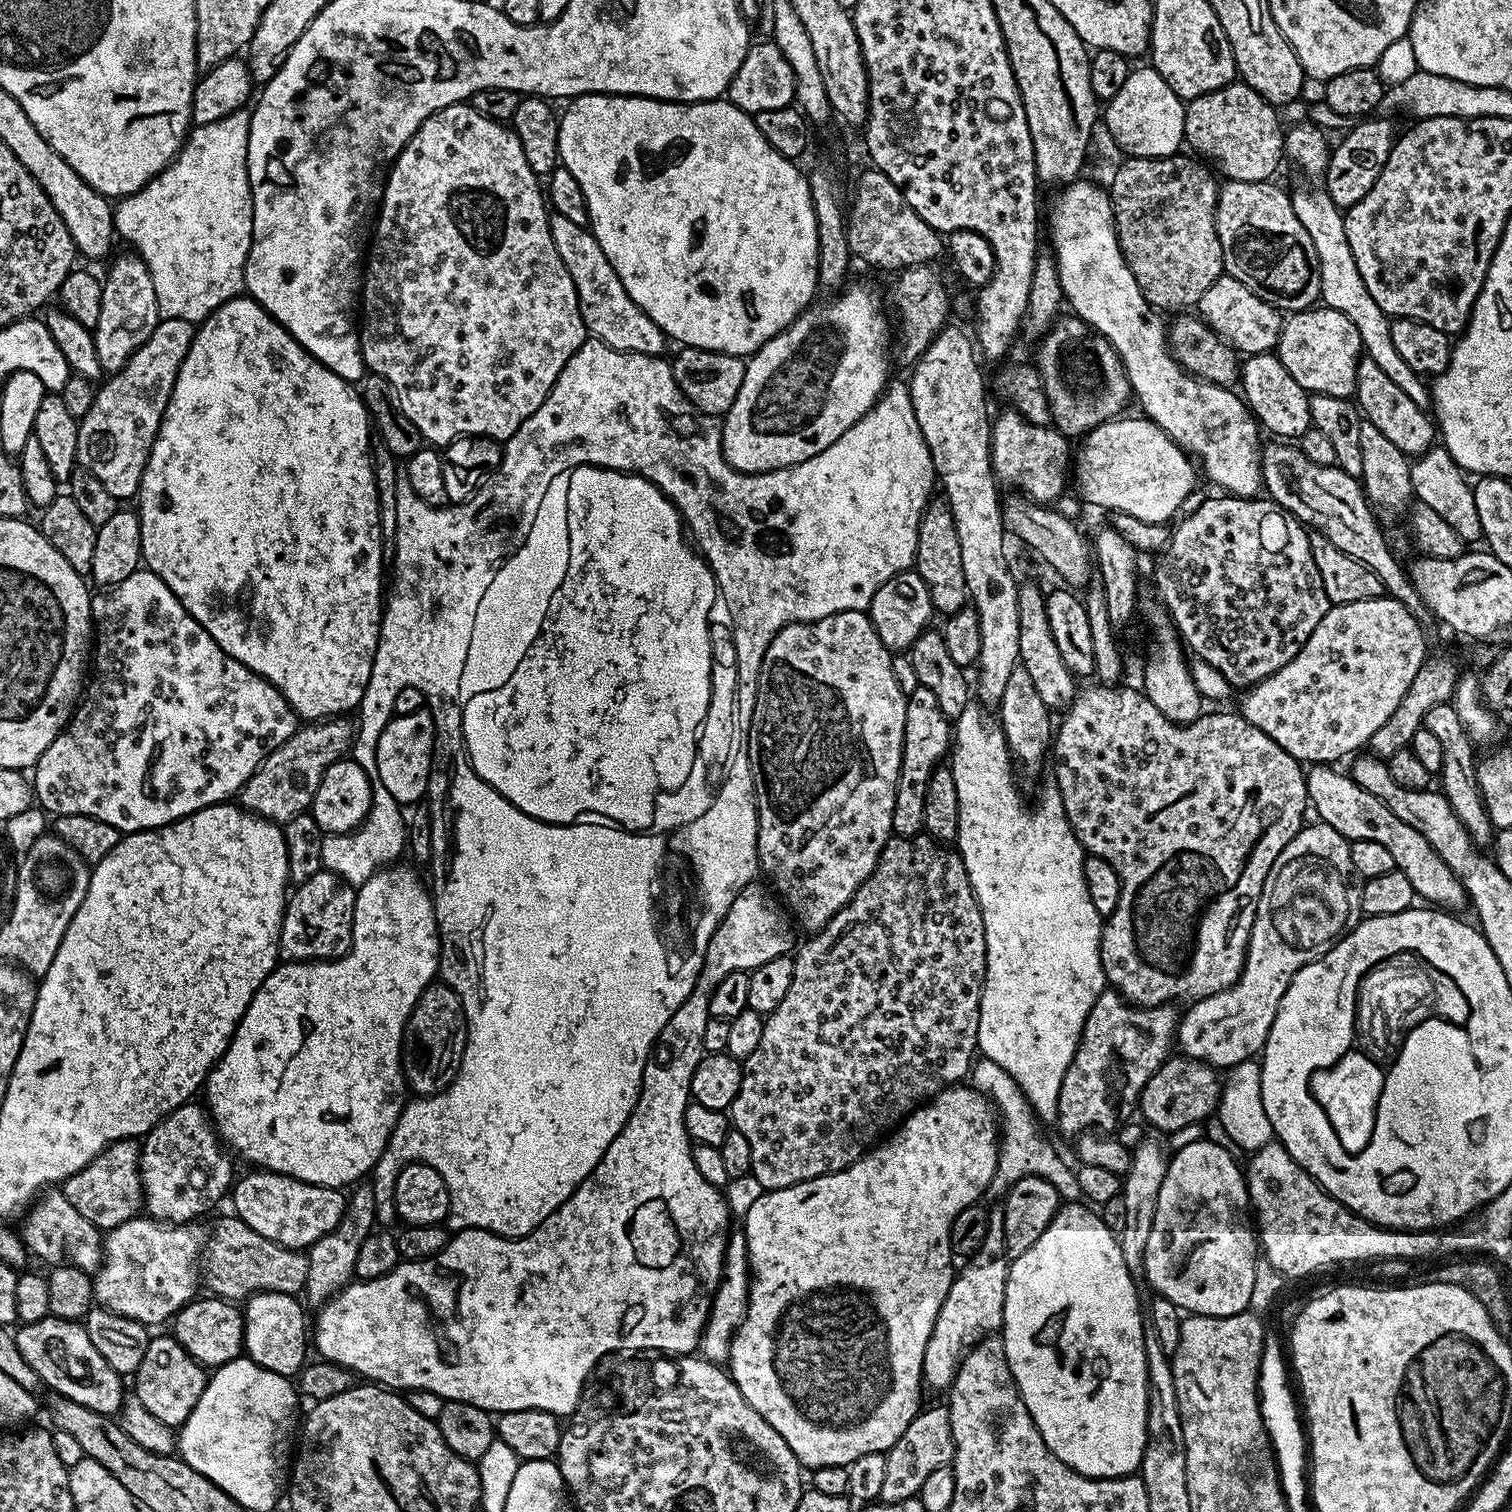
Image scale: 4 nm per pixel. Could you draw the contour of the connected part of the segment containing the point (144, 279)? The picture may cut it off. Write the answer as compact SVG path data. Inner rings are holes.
M128 250L125 256L120 256L108 268L108 273L102 276L102 310L98 314L98 322L94 329L96 345L98 346L98 362L105 373L118 372L122 366L126 366L128 359L135 354L138 346L154 334L156 325L160 323L160 307L158 298L154 294L154 278L150 278L150 270L141 256L137 256L135 251Z

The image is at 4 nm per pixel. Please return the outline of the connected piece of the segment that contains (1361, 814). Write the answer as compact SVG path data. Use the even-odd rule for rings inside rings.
M1314 764L1307 769L1308 799L1311 807L1316 807L1316 812L1320 815L1317 817L1334 830L1338 830L1338 834L1342 834L1350 842L1369 840L1386 846L1386 850L1394 854L1396 871L1410 878L1410 886L1414 886L1421 901L1431 902L1444 910L1456 910L1452 908L1460 908L1463 904L1465 907L1466 893L1462 882L1453 874L1450 866L1442 862L1434 846L1430 846L1430 842L1426 842L1426 838L1422 838L1422 834L1418 834L1414 826L1406 826L1402 818L1390 814L1388 807L1378 798L1374 798L1374 794L1355 784L1351 775L1344 773L1343 776L1342 773L1335 772L1336 770L1326 764Z

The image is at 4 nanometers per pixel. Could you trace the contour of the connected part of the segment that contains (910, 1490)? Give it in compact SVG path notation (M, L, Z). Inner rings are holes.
M925 1407L902 1430L902 1438L886 1453L886 1475L882 1481L881 1504L893 1504L919 1497L926 1478L933 1470L951 1465L954 1454L954 1438L950 1430L950 1414L947 1407Z

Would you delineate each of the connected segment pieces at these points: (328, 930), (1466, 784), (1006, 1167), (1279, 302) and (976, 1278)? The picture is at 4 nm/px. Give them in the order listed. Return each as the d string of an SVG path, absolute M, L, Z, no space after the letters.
M322 870L314 874L314 878L306 878L306 882L295 885L294 891L287 897L284 905L279 959L284 962L311 962L335 960L338 956L345 956L352 946L355 905L356 888L333 872Z
M1449 702L1434 706L1430 714L1426 714L1423 728L1435 734L1438 742L1442 742L1442 770L1438 773L1438 780L1441 780L1444 797L1450 802L1450 806L1466 826L1470 838L1478 846L1491 845L1494 840L1494 825L1484 805L1484 799L1480 793L1480 787L1476 781L1476 766L1478 756L1472 753L1472 740L1464 729L1464 720L1461 709L1455 703Z
M980 1058L975 1061L970 1070L970 1082L976 1091L983 1093L993 1101L993 1105L998 1109L1001 1116L998 1144L1000 1149L999 1162L995 1166L994 1178L990 1180L983 1199L985 1201L996 1199L999 1201L1022 1178L1038 1176L1044 1181L1050 1182L1058 1190L1065 1203L1081 1203L1083 1196L1075 1169L1072 1166L1069 1167L1053 1144L1044 1138L1040 1132L1041 1125L1032 1110L1032 1105L1025 1098L1024 1092L1018 1084L1014 1082L1014 1078L996 1062Z
M1228 180L1221 183L1216 193L1216 229L1218 242L1222 242L1225 273L1262 296L1281 313L1303 312L1321 299L1318 250L1314 250L1310 234L1306 234L1302 222L1298 222L1294 214L1291 195L1287 191L1284 193L1276 182Z
M996 1206L989 1211L986 1238L982 1238L982 1246L973 1256L963 1261L964 1269L957 1271L952 1278L952 1285L942 1302L942 1310L938 1310L938 1318L934 1322L934 1330L930 1334L930 1342L926 1342L926 1358L924 1359L924 1384L940 1392L951 1389L956 1371L960 1369L960 1361L964 1353L979 1344L985 1336L996 1334L1004 1327L1004 1299L1006 1298L1006 1282L1008 1281L1008 1265L1010 1257L1004 1250L1004 1209Z

